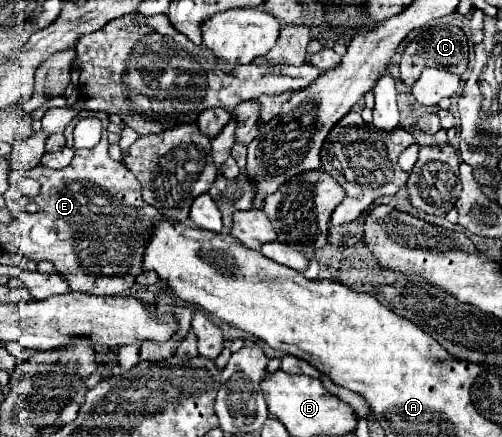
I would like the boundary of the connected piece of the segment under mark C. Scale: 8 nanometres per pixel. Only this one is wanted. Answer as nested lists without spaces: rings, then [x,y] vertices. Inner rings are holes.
[[[435,25],[429,29],[423,29],[403,51],[401,57],[401,71],[399,71],[399,79],[407,85],[413,87],[413,83],[419,79],[421,71],[427,67],[435,67],[435,69],[447,69],[449,73],[457,73],[463,75],[467,69],[467,55],[469,55],[469,47],[467,47],[467,37],[459,27],[453,25]]]

